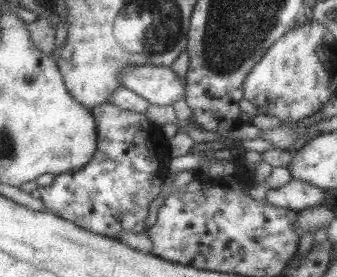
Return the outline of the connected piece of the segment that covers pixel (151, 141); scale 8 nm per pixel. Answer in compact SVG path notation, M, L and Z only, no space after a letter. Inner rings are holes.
M107 102L97 104L90 111L96 130L93 156L80 169L56 174L48 186L38 186L44 210L76 224L83 230L109 238L118 238L122 230L141 234L147 229L147 209L162 190L162 182L167 176L170 156L167 154L166 141L159 132L159 126L151 123L144 113L121 110Z

